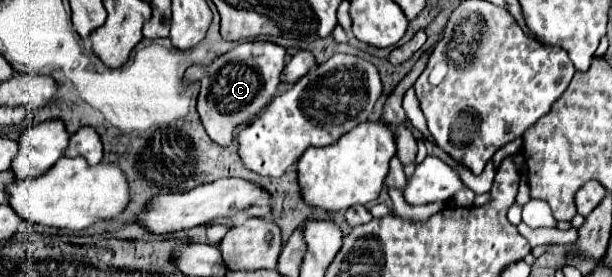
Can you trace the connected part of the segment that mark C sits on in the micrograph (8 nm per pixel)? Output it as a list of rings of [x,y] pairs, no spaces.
[[[267,41],[241,43],[229,49],[227,53],[223,53],[221,57],[217,57],[215,61],[211,61],[209,65],[205,65],[203,77],[199,79],[201,91],[197,97],[197,111],[211,141],[227,147],[233,141],[237,127],[253,119],[273,99],[279,87],[279,81],[295,83],[297,79],[307,75],[307,71],[313,65],[315,65],[315,59],[307,51],[295,53],[285,65],[285,49],[275,43],[267,43]]]

